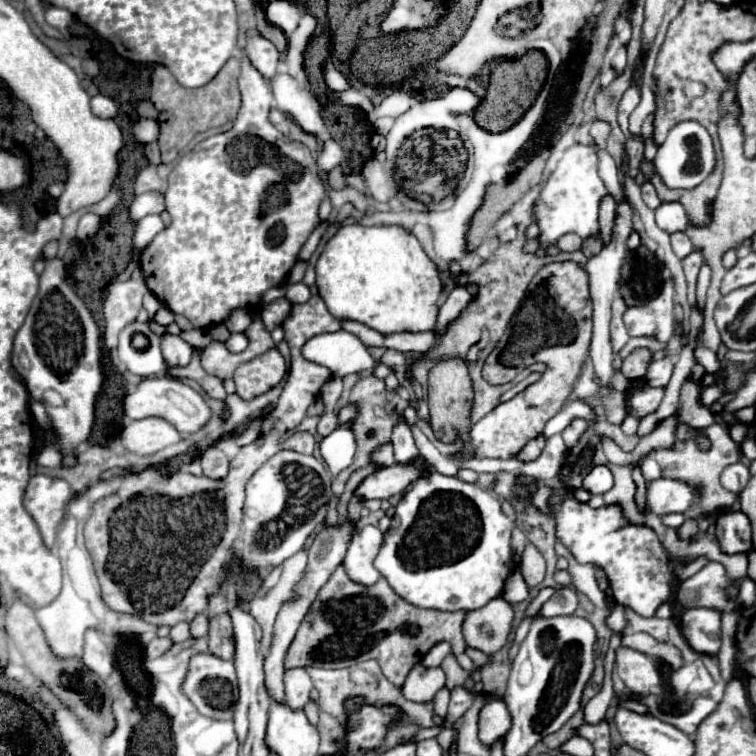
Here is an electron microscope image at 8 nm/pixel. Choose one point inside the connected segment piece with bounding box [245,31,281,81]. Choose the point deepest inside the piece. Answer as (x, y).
(262, 53)

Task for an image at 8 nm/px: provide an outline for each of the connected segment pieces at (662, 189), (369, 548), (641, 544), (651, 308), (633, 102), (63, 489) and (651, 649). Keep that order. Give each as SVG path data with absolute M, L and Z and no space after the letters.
M721 155L717 157L717 167L711 171L709 179L705 179L705 183L693 187L693 191L673 191L669 187L665 187L665 183L657 183L657 195L661 201L679 201L689 215L689 223L695 225L703 225L709 221L709 207L711 201L717 195L719 183L721 183Z
M373 525L363 527L353 537L353 541L347 549L347 555L343 559L347 575L353 581L357 581L361 585L373 585L381 577L381 573L373 567L373 561L379 553L381 543L383 543L383 533Z
M567 499L557 511L557 537L579 563L591 563L601 567L609 577L613 599L623 607L631 607L641 617L653 617L659 605L667 603L673 597L673 581L677 583L677 573L685 567L685 559L675 559L665 549L665 545L659 541L657 533L651 527L633 525L625 517L621 505L609 505L609 507L605 505L605 507L593 509L589 507L589 503Z
M669 277L657 299L651 299L641 307L629 307L623 315L629 335L631 337L647 335L659 341L669 341L675 335L673 295L675 295L675 285L673 277Z
M633 85L633 87L629 87L629 89L625 91L625 95L623 95L621 103L619 103L619 125L621 125L621 129L623 129L626 138L633 137L644 142L643 136L629 133L629 113L637 107L637 103L639 103L639 85Z
M33 475L25 489L25 509L37 523L45 547L55 545L57 527L65 515L65 507L71 501L71 487L63 479L49 475Z
M625 633L623 639L621 639L621 645L625 647L631 647L631 649L637 649L641 653L647 653L647 655L657 655L657 657L663 657L665 659L665 651L675 651L669 643L659 643L655 641L653 637L645 635L645 633Z

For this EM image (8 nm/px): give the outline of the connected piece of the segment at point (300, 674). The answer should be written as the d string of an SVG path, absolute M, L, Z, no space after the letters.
M305 669L285 671L285 703L293 707L293 711L305 709L311 691L311 679Z

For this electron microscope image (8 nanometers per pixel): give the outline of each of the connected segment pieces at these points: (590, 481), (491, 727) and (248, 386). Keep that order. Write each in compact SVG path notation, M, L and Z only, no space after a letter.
M605 465L593 467L593 469L589 471L589 475L583 479L583 487L585 487L591 495L609 491L609 489L613 487L613 475L611 475L609 467L605 467Z
M487 693L483 699L483 707L479 711L479 741L485 747L491 747L493 743L505 739L509 727L511 719L505 701L495 693Z
M273 347L267 353L239 365L239 369L233 375L233 381L237 385L237 395L245 401L255 399L257 395L263 395L271 387L275 387L285 375L285 361L281 353Z

